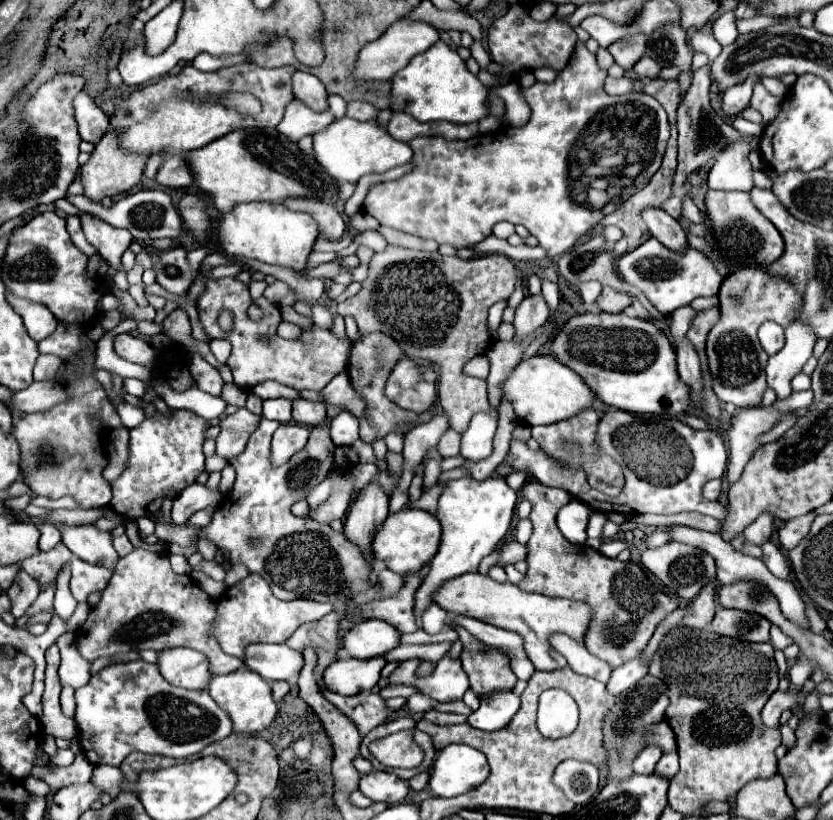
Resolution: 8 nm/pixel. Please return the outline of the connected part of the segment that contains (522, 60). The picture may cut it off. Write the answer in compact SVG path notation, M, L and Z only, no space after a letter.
M513 4L511 10L503 18L497 18L491 24L489 34L487 34L491 60L495 64L501 64L501 68L503 68L497 76L507 82L511 82L513 76L521 70L531 72L531 70L537 70L543 66L549 66L557 72L563 70L573 56L575 42L577 42L577 34L569 24L553 20L553 18L547 22L535 22L527 16L527 12L519 4Z

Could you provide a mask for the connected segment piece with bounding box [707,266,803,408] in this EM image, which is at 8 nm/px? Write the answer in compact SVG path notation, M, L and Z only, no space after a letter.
M751 266L731 272L719 290L721 318L713 326L707 338L709 370L713 376L713 390L723 402L733 402L737 408L759 406L763 392L767 388L765 364L769 360L767 352L757 340L757 330L763 322L773 320L779 324L791 324L793 316L801 314L803 296L787 284L783 278L773 278L765 268Z

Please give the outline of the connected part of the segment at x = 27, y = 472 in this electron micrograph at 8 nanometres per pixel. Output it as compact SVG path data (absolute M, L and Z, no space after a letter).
M59 324L57 330L39 342L41 354L55 354L61 360L69 360L73 356L83 360L83 366L75 366L79 377L65 384L69 392L69 400L53 406L45 412L25 414L19 418L11 430L11 436L19 444L21 452L21 474L25 476L27 488L37 496L61 498L73 496L79 508L99 508L111 502L111 484L103 478L105 464L109 464L109 456L105 450L105 442L101 430L114 430L123 427L119 414L111 400L107 398L103 386L95 380L95 342L89 344L89 354L83 356L83 328L71 324Z

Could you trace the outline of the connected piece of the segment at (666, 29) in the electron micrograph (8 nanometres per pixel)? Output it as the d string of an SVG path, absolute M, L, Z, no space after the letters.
M665 24L651 32L647 40L649 58L657 60L661 66L677 66L681 68L677 82L681 84L681 98L689 90L691 84L691 58L693 48L689 46L689 36L681 24Z

